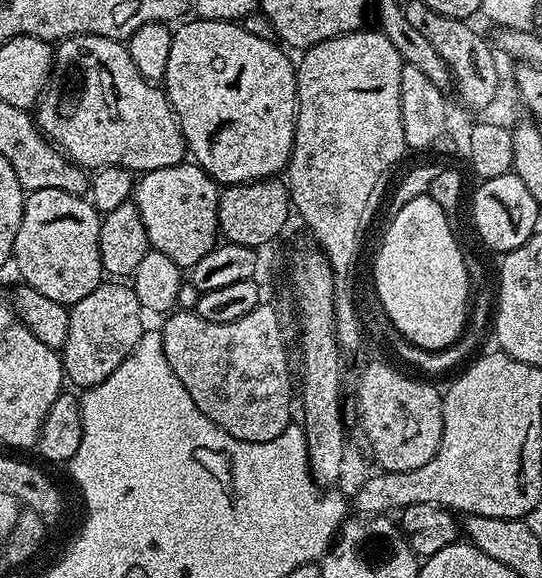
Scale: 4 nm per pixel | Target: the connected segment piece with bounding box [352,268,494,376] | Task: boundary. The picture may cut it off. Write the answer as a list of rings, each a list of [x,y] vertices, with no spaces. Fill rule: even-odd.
[[[358,268],[353,273],[352,298],[356,304],[356,316],[361,324],[361,329],[367,337],[369,335],[371,340],[382,349],[395,354],[404,363],[422,371],[419,373],[431,376],[430,374],[438,374],[458,365],[464,359],[464,361],[467,361],[477,351],[475,348],[484,334],[484,328],[487,324],[489,327],[494,306],[493,297],[491,300],[487,290],[486,288],[482,288],[475,293],[470,310],[469,323],[463,335],[449,347],[442,348],[438,351],[430,351],[427,348],[420,348],[416,344],[410,343],[397,330],[393,323],[390,322],[389,316],[386,314],[385,308],[377,296],[375,281],[372,279],[372,273],[369,269],[365,268],[363,270],[363,268]]]

